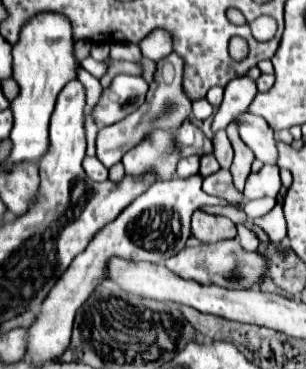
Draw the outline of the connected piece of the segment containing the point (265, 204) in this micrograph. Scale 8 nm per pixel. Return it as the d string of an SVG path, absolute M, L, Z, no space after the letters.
M256 199L256 201L248 201L244 205L244 211L250 215L250 217L262 217L266 215L272 207L274 207L274 199Z

